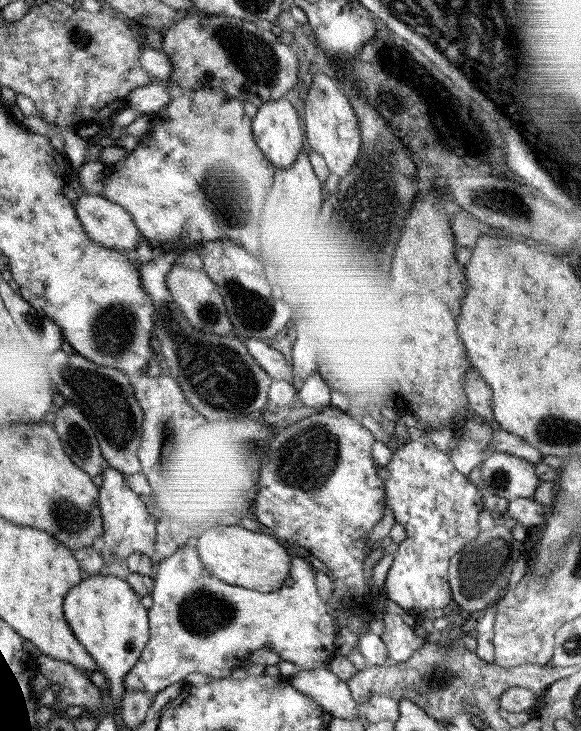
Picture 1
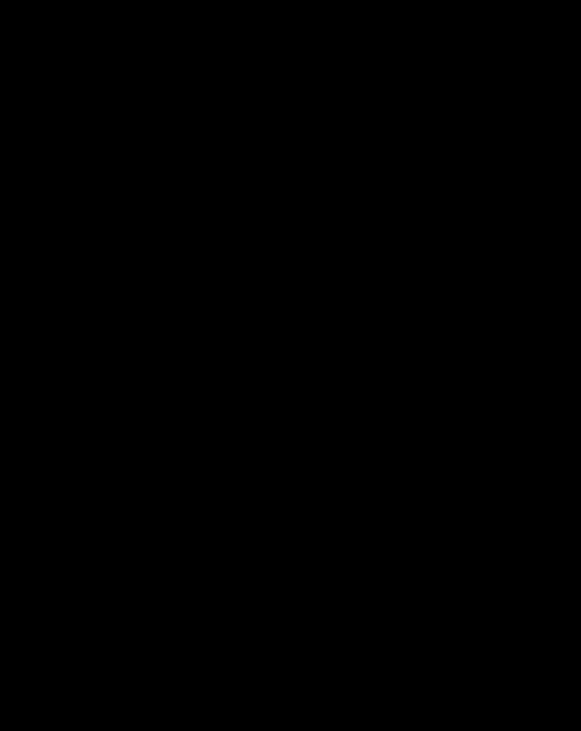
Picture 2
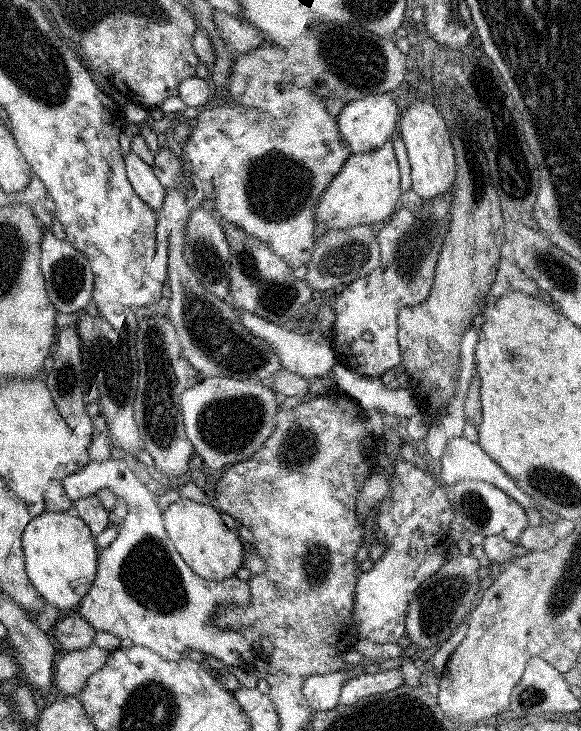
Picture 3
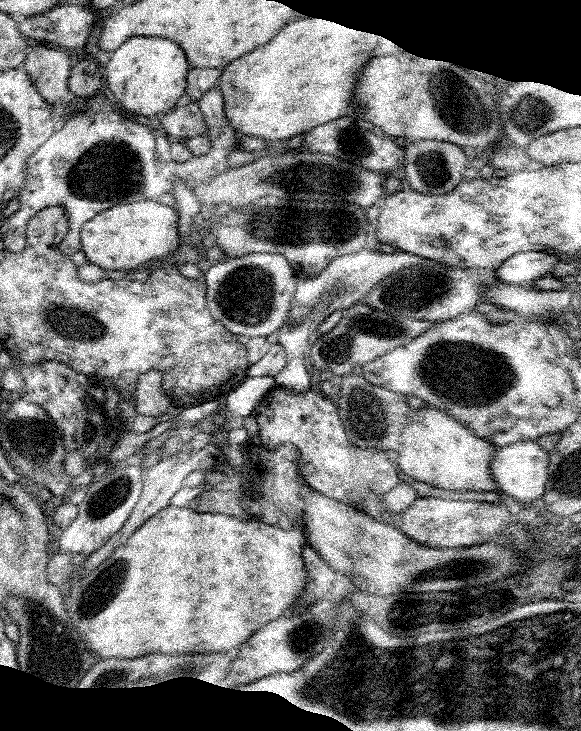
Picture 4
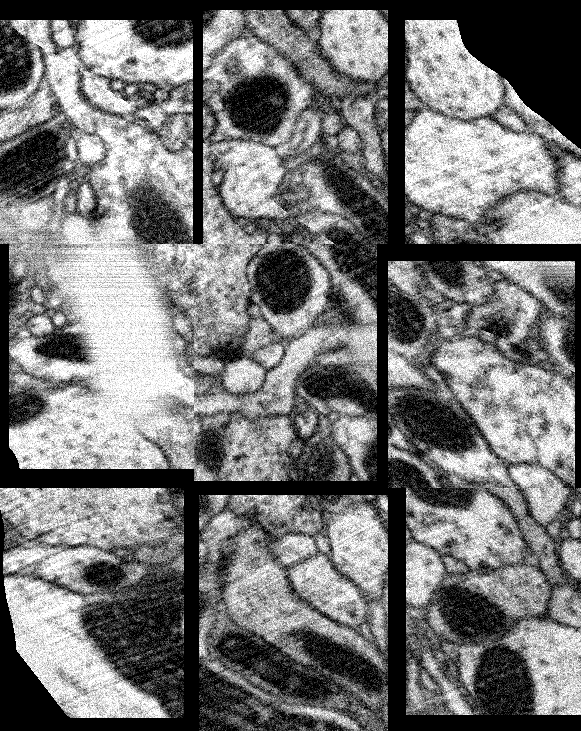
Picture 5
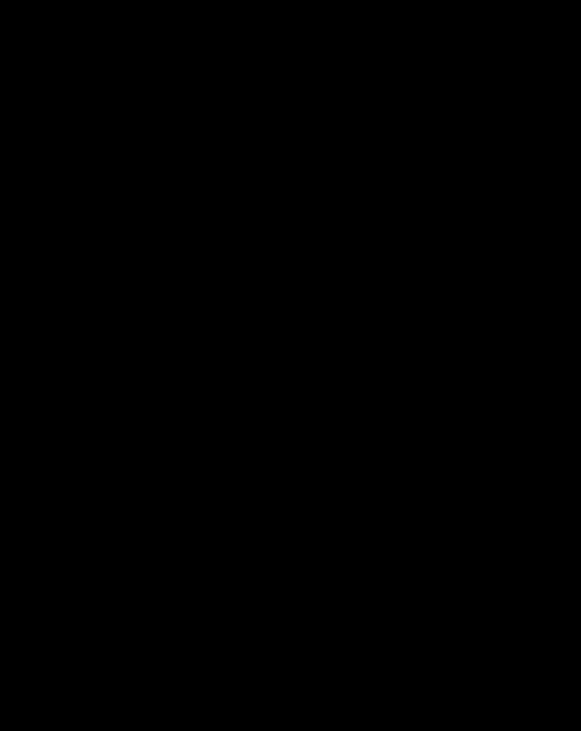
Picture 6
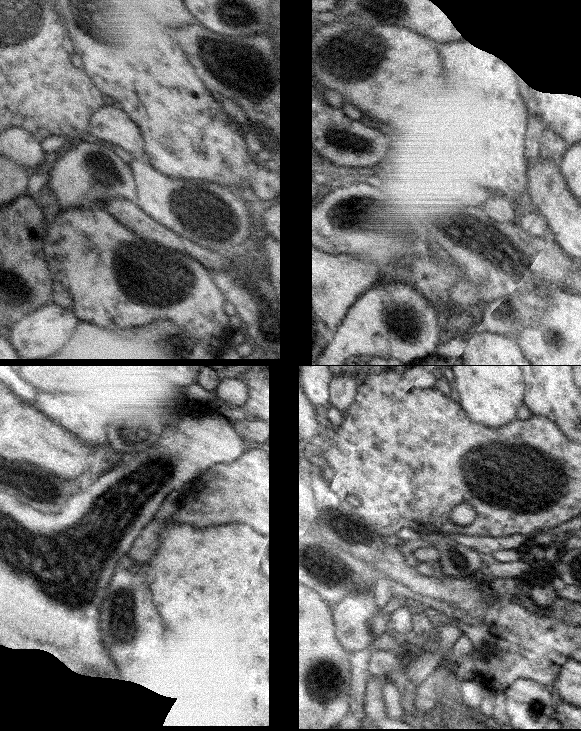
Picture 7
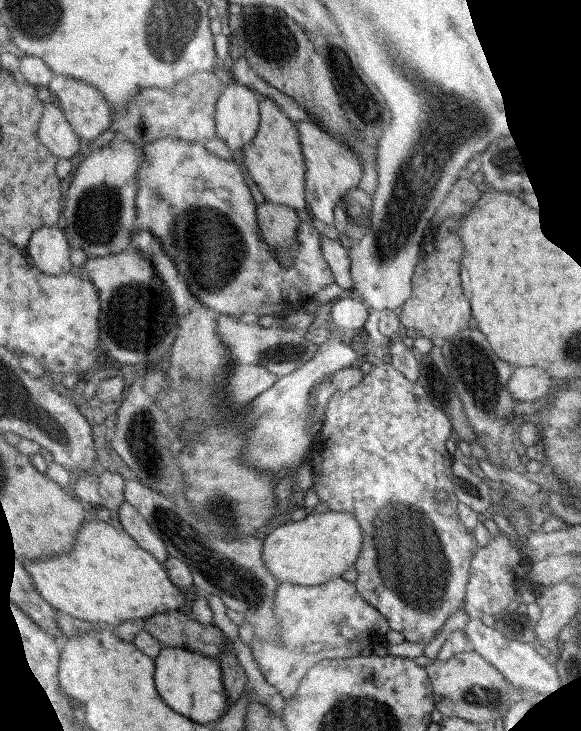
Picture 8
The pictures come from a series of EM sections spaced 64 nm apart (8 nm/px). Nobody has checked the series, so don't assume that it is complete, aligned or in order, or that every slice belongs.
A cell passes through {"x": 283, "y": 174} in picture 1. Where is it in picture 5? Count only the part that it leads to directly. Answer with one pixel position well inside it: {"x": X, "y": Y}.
{"x": 361, "y": 547}

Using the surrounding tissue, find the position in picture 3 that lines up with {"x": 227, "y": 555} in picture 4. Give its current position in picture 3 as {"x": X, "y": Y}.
{"x": 517, "y": 374}

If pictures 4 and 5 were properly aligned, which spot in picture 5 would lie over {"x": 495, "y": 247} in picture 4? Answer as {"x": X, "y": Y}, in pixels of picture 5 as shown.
{"x": 524, "y": 442}

